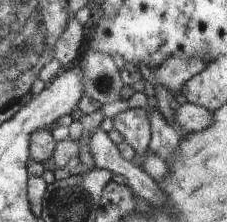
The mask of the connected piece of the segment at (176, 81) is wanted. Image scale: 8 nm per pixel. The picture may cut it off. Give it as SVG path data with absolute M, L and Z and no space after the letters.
M198 55L192 59L186 57L169 57L158 68L143 67L143 78L152 85L162 85L170 93L181 93L184 83L198 75L206 63L198 60Z

